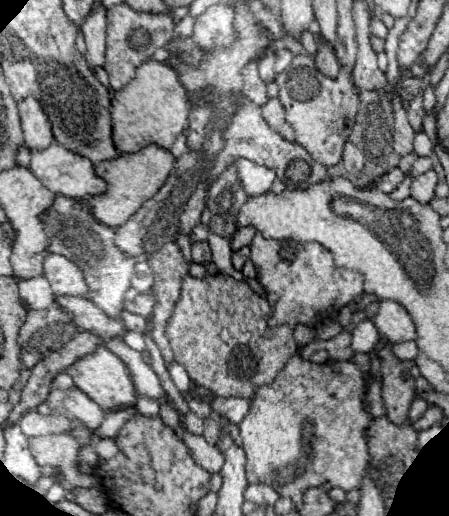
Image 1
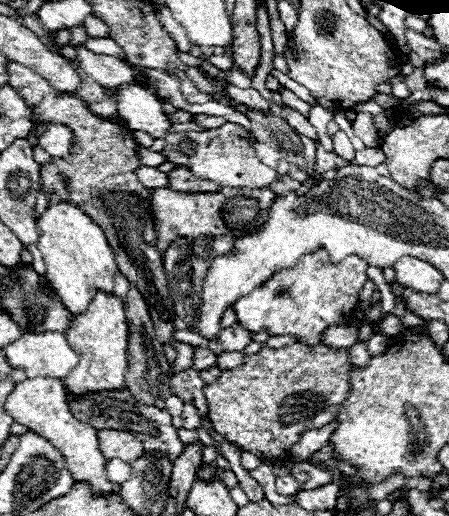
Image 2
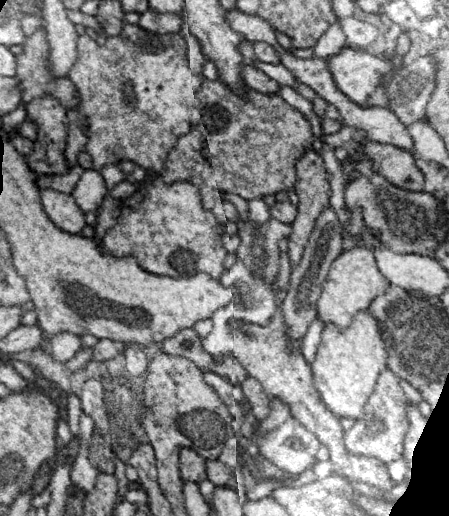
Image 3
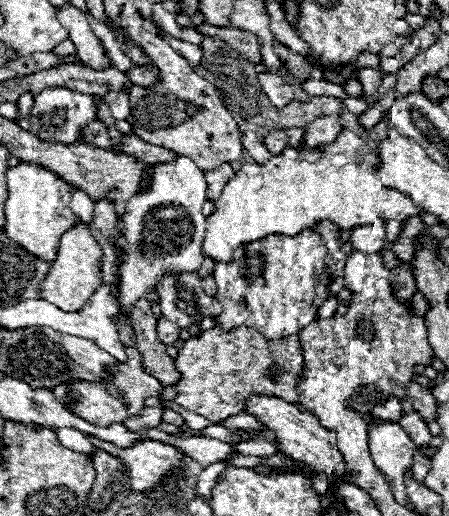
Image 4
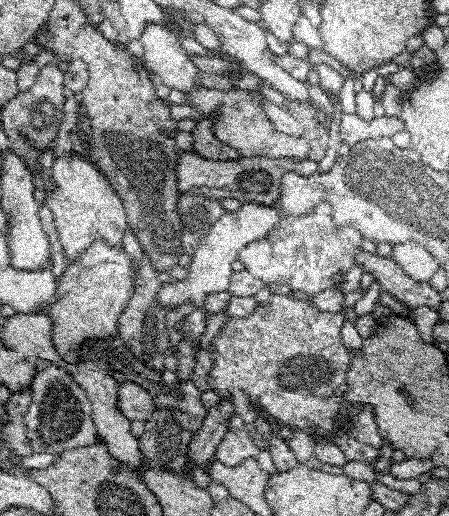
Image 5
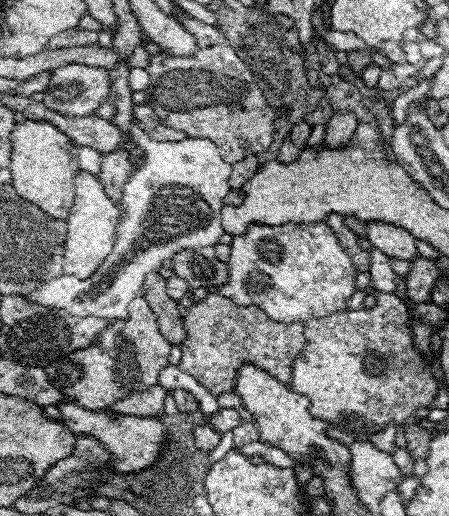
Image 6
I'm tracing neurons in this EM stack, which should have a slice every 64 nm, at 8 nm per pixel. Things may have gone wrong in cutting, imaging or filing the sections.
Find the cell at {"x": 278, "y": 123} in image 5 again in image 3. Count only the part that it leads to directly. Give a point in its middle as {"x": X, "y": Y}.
{"x": 136, "y": 362}

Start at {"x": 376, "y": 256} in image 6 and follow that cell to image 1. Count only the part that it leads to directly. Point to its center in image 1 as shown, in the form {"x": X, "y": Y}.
{"x": 365, "y": 335}

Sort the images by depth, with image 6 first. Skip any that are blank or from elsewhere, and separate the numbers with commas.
6, 4, 3, 1, 2, 5

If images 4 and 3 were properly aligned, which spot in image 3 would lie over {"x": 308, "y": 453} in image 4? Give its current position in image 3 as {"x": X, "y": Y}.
{"x": 228, "y": 29}

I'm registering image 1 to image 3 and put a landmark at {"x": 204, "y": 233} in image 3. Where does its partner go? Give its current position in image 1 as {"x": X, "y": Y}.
{"x": 264, "y": 276}

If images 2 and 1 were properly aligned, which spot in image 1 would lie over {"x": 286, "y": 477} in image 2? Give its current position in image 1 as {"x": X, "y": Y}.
{"x": 202, "y": 422}

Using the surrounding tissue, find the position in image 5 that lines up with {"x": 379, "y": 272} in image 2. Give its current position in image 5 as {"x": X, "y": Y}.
{"x": 375, "y": 249}

